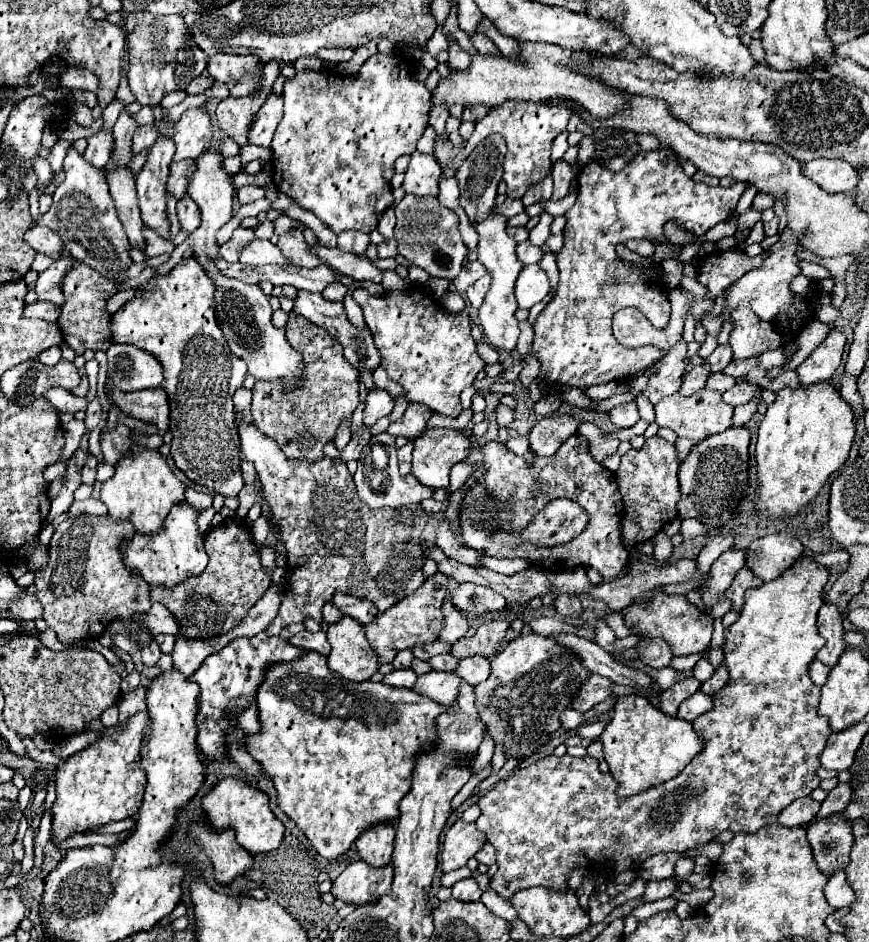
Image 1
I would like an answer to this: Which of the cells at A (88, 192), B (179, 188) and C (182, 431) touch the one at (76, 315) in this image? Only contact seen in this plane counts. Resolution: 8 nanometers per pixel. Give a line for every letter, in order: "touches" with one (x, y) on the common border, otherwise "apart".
A: touches (98, 271)
B: apart
C: touches (110, 328)

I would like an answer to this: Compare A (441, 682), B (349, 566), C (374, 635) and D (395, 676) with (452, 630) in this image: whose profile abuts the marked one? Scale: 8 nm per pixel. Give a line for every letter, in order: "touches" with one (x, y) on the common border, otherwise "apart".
A: apart
B: apart
C: touches (442, 616)
D: apart

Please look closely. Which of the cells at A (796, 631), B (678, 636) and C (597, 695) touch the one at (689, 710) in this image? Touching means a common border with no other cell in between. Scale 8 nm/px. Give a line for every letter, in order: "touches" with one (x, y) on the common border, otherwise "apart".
A: touches (706, 711)
B: apart
C: apart

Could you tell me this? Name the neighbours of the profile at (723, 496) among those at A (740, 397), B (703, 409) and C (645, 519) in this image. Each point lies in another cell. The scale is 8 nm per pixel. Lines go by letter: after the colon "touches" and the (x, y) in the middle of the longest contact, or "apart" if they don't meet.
A: apart
B: touches (713, 434)
C: touches (678, 489)

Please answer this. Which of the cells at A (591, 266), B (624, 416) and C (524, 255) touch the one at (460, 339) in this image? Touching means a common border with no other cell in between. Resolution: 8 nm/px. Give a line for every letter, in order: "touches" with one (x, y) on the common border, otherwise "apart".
A: apart
B: apart
C: apart

